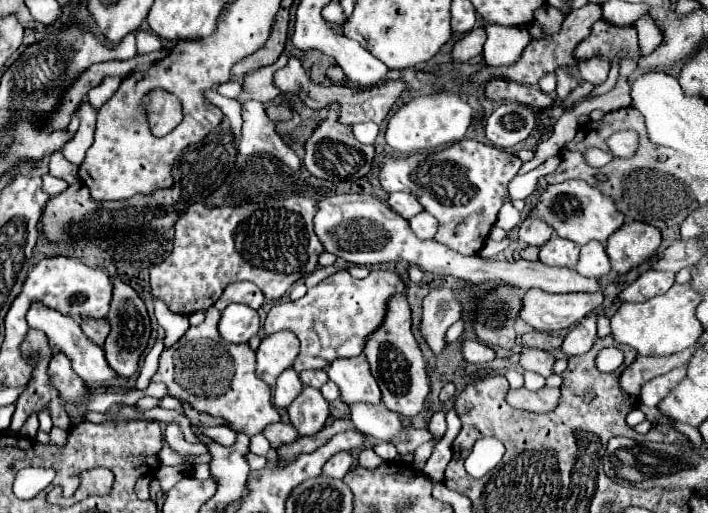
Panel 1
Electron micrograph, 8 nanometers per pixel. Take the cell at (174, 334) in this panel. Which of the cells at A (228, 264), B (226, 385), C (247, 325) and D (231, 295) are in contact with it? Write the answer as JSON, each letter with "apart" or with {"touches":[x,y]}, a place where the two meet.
{"A":{"touches":[168,307]},"B":{"touches":[178,338]},"C":"apart","D":"apart"}

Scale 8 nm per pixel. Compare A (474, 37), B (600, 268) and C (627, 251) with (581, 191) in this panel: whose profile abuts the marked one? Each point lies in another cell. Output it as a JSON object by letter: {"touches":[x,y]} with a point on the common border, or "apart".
{"A":"apart","B":{"touches":[592,240]},"C":{"touches":[612,233]}}

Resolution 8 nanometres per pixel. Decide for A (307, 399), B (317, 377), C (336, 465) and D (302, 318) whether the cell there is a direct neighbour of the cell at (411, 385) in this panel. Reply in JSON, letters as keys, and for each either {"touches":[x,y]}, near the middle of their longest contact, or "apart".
{"A":"apart","B":"apart","C":"apart","D":{"touches":[383,318]}}

